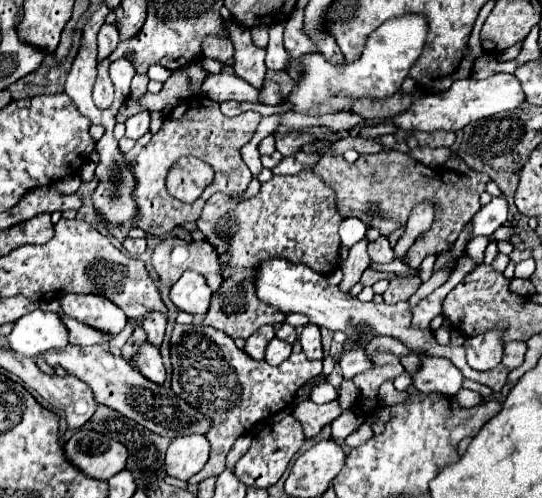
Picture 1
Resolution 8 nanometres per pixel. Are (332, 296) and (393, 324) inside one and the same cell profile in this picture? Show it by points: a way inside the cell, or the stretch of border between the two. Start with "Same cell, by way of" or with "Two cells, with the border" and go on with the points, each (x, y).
Same cell, by way of (362, 310)

